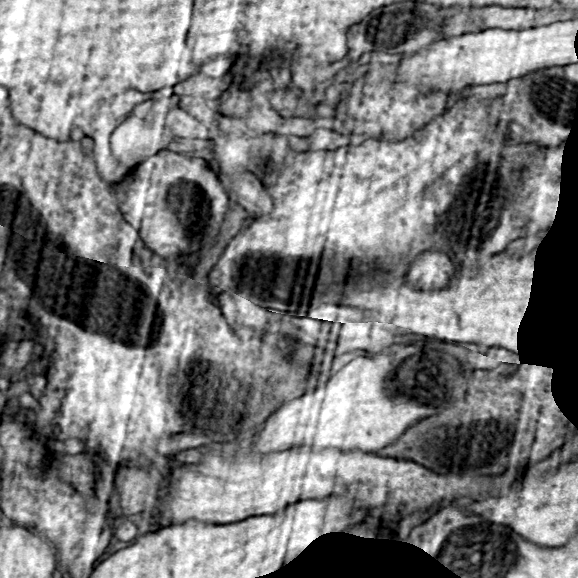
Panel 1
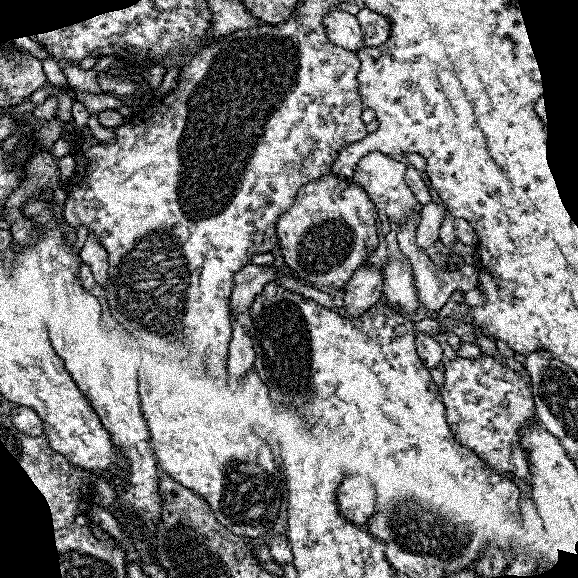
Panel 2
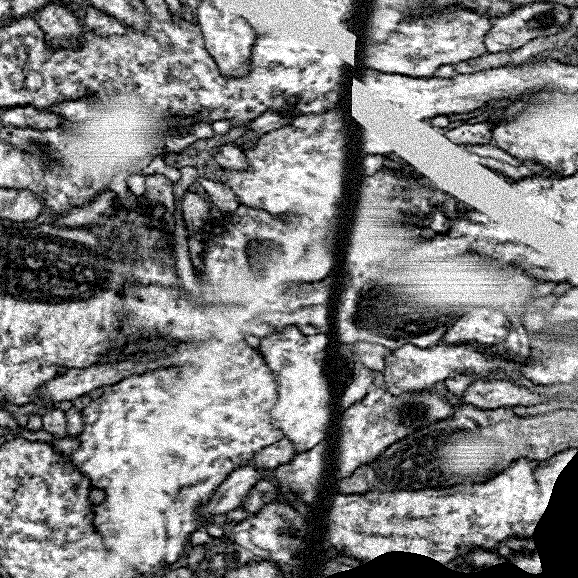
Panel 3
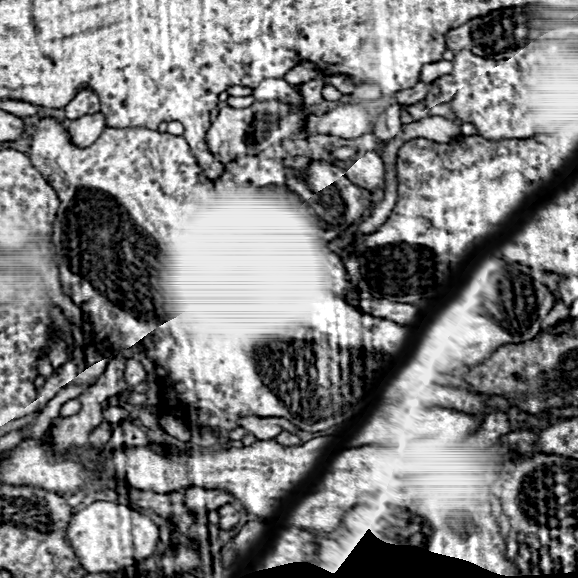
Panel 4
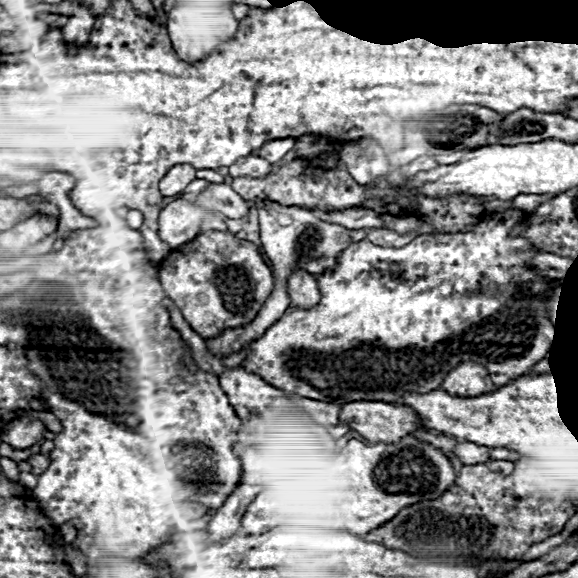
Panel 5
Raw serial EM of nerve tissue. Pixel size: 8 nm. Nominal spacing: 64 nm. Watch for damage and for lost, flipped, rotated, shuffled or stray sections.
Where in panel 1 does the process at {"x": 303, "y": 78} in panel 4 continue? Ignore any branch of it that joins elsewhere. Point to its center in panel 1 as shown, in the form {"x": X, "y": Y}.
{"x": 222, "y": 65}

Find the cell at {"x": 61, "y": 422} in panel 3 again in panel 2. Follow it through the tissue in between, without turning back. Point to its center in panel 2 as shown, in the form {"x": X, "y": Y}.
{"x": 108, "y": 120}

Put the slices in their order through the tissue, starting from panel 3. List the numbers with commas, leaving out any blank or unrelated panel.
3, 5, 1, 2, 4

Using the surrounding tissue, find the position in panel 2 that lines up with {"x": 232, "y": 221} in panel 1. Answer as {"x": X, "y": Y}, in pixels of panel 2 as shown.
{"x": 326, "y": 291}

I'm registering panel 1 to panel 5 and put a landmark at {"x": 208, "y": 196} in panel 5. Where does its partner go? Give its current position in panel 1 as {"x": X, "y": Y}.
{"x": 155, "y": 117}

